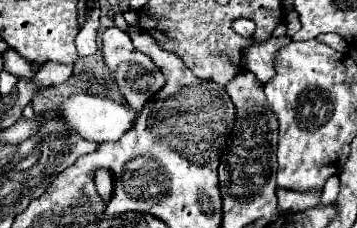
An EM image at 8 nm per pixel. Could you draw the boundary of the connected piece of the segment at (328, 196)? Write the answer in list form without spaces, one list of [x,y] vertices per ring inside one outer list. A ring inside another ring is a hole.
[[[332,176],[330,177],[322,192],[322,199],[320,200],[320,203],[318,203],[317,207],[322,207],[324,205],[329,205],[336,202],[338,193],[340,190],[340,181],[338,176]]]

